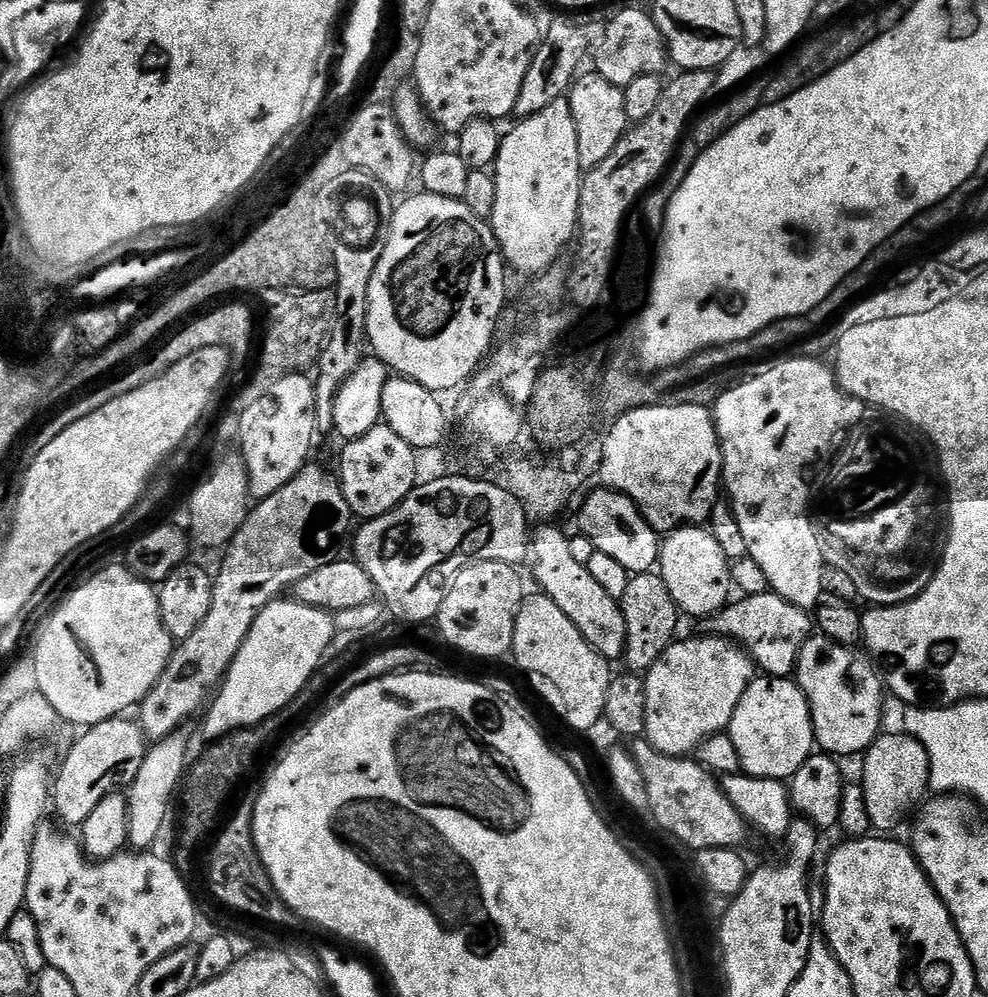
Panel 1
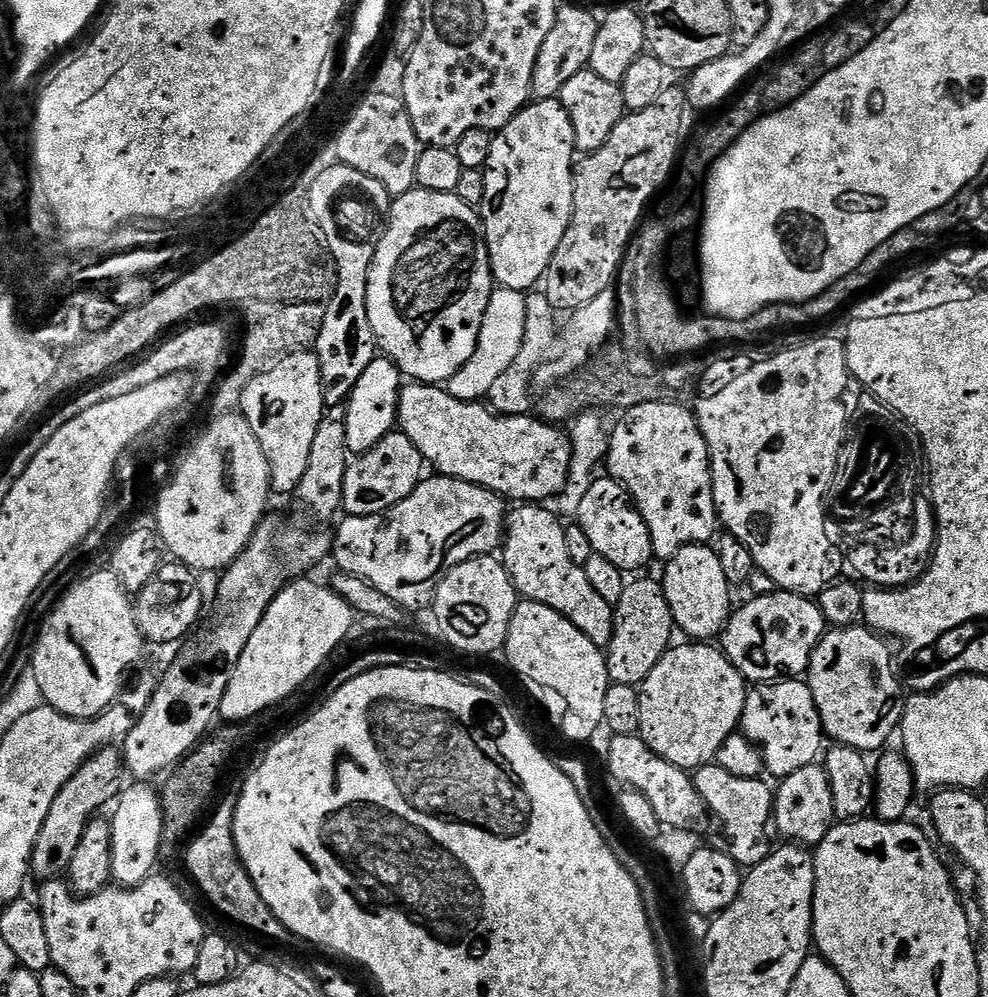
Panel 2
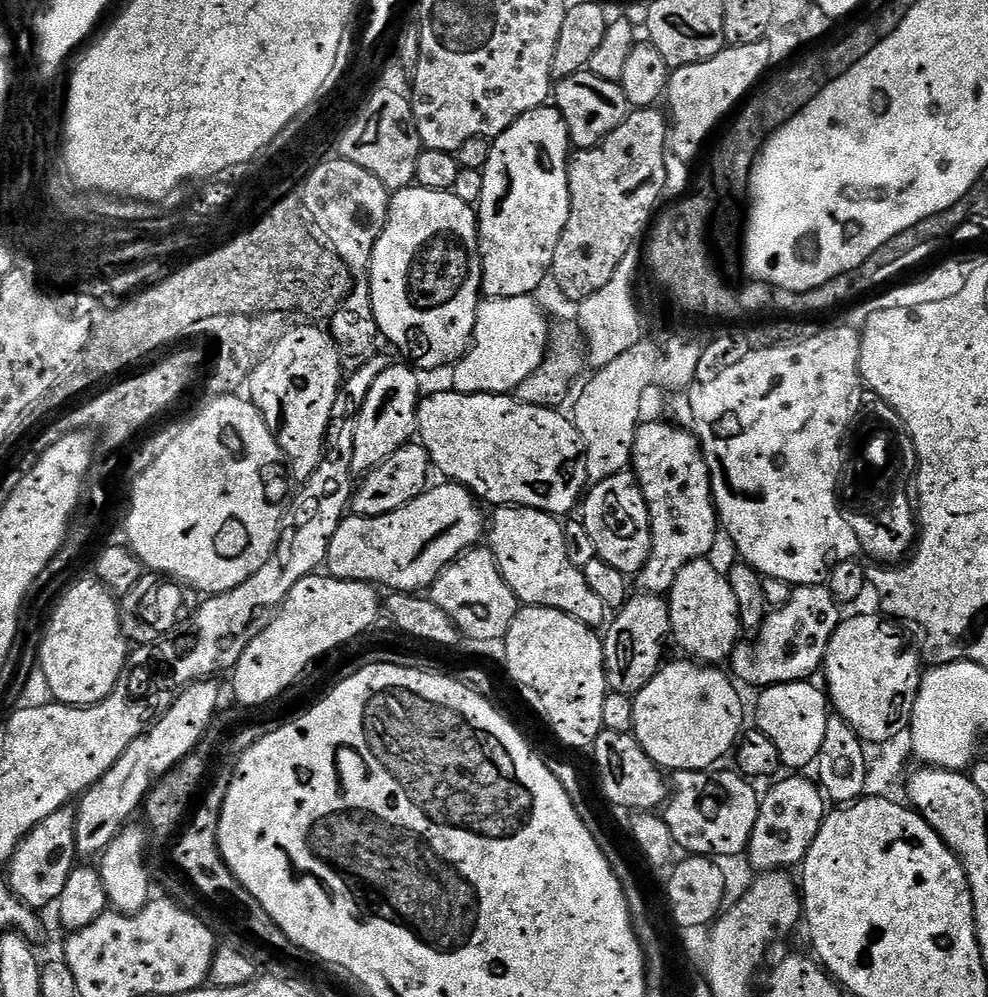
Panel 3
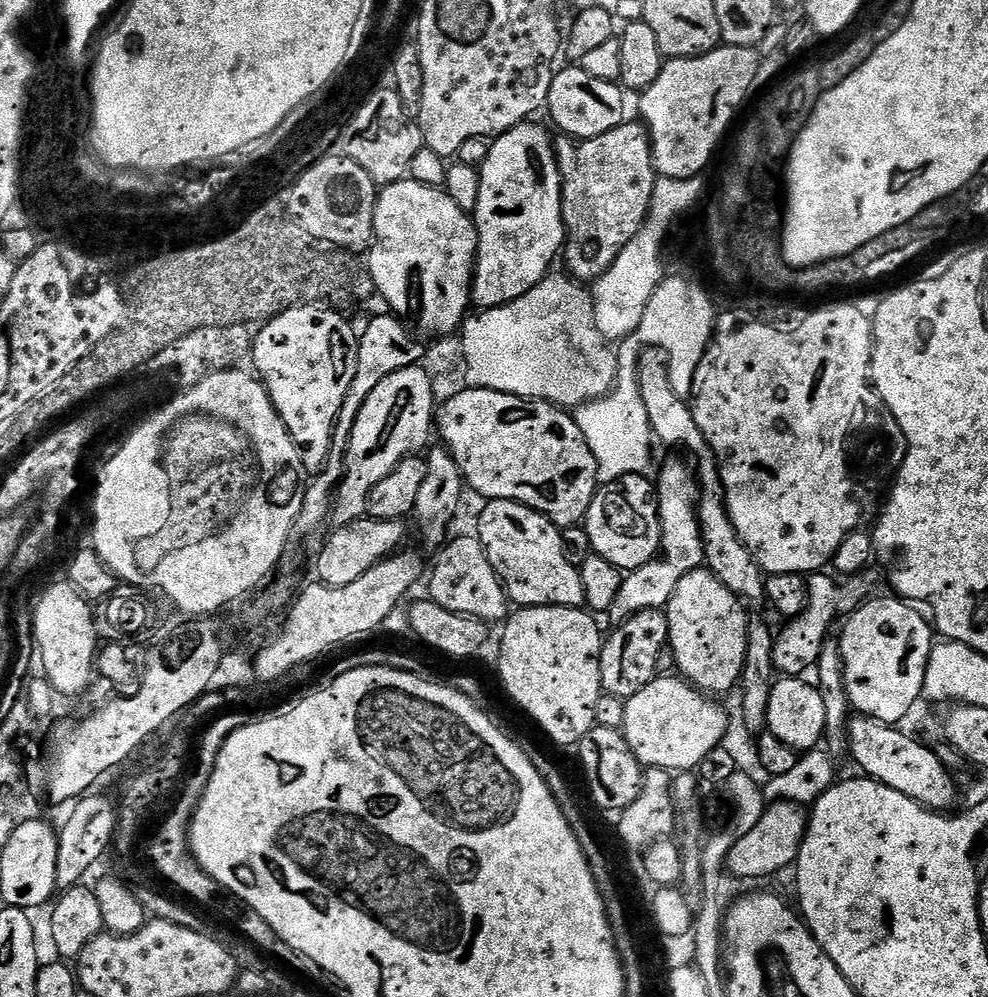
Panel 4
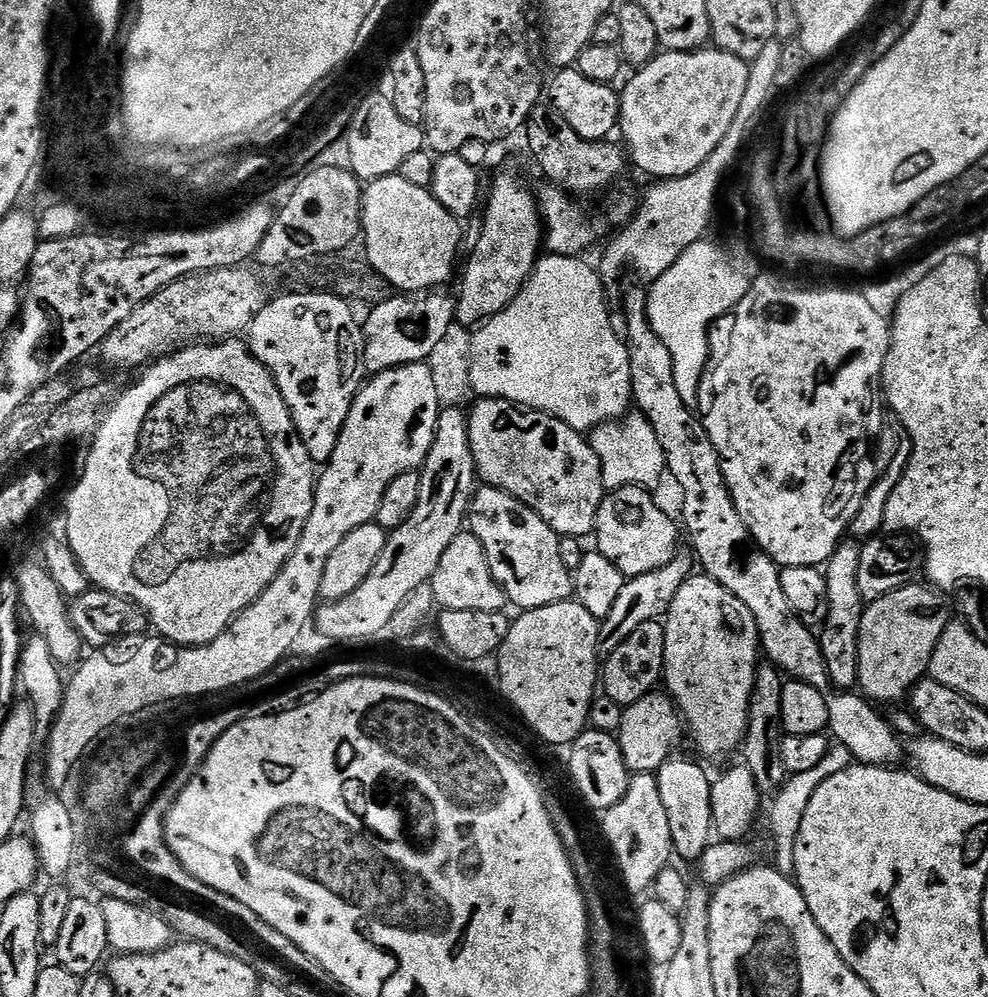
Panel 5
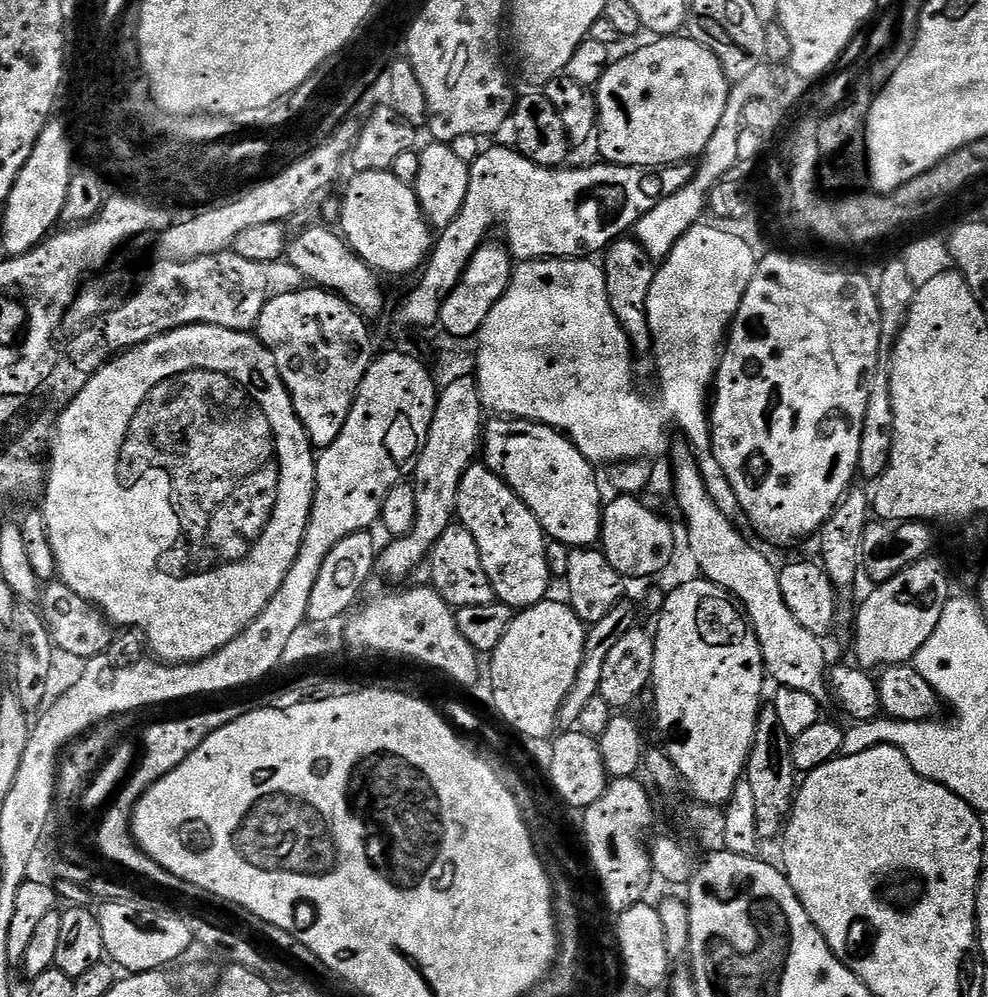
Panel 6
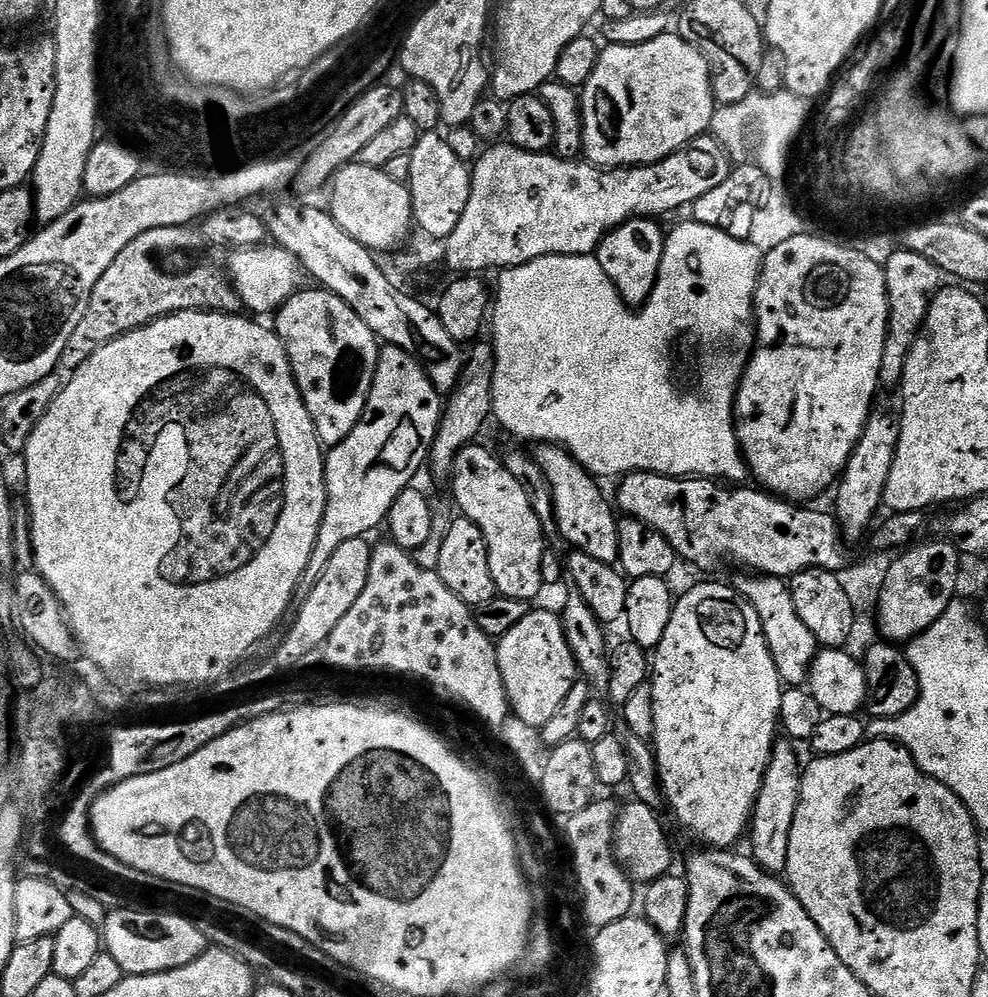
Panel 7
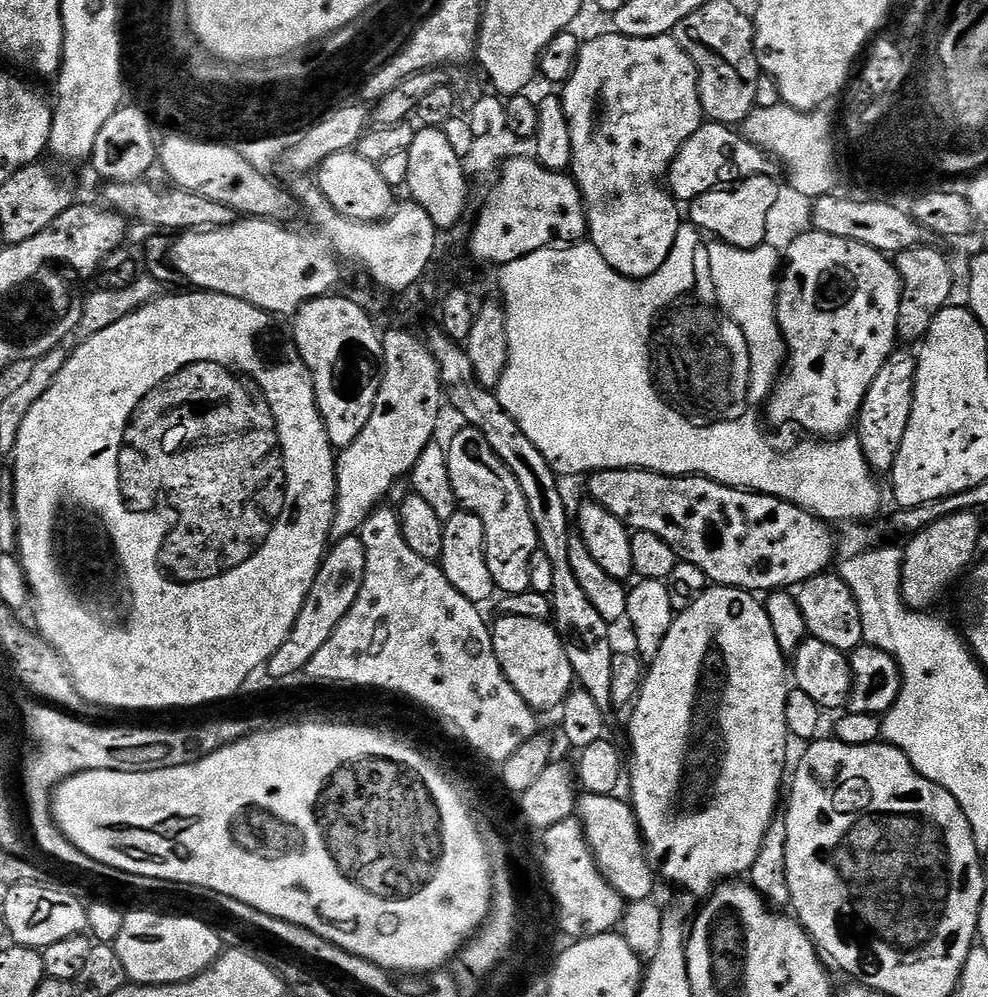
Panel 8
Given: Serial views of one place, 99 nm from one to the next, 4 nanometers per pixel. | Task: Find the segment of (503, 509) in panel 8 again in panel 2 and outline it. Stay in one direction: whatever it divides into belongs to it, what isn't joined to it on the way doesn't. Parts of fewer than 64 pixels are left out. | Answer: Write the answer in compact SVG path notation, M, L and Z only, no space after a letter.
M528 502L523 506L511 509L506 520L506 535L502 541L502 559L504 569L510 574L517 593L523 599L533 600L542 606L550 606L558 610L594 646L601 650L607 649L608 643L614 638L614 622L616 614L613 605L606 602L590 586L590 578L586 578L583 567L570 558L566 550L565 525L560 516L548 506L536 502Z

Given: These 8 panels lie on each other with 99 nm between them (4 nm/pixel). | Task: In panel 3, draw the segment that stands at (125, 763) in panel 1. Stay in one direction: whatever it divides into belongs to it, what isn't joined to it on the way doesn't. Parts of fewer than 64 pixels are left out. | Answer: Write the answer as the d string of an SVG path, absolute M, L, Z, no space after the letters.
M67 806L48 818L42 818L42 822L38 822L38 826L34 826L34 830L30 830L28 837L16 847L15 854L8 861L6 881L21 903L39 910L48 902L60 898L66 878L70 878L77 864L76 813Z

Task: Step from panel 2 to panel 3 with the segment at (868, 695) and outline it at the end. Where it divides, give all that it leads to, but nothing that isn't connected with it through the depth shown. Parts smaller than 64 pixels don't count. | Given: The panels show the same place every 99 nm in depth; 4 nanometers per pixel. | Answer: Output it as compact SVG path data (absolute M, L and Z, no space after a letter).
M852 616L841 619L840 625L828 643L824 655L822 677L828 683L826 695L834 709L835 715L846 718L850 726L860 735L860 739L872 744L884 744L895 736L909 731L912 722L914 702L918 698L922 667L922 652L916 644L903 632L901 625L895 619L877 616Z

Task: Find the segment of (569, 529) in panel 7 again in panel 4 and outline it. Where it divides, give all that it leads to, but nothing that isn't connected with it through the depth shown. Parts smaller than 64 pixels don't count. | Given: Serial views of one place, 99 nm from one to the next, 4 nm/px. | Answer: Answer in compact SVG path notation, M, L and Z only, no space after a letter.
M466 387L460 394L454 395L448 401L441 403L438 408L438 436L441 436L443 447L454 458L454 462L460 468L464 476L467 487L472 488L478 495L484 496L485 501L490 500L513 500L519 504L525 504L527 508L532 508L536 512L542 513L547 520L552 521L557 528L575 528L583 521L584 516L590 510L590 502L596 496L598 487L597 474L598 466L595 464L594 454L587 445L586 438L583 437L582 430L576 425L575 415L571 411L558 408L546 400L523 400L521 396L511 396L498 390L486 390L485 388Z

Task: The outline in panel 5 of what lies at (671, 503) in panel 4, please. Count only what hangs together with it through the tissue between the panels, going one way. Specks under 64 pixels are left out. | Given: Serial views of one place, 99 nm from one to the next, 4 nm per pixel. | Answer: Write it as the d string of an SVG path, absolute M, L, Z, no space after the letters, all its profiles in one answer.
M680 554L675 560L662 566L662 570L625 579L622 594L618 594L618 599L614 602L614 610L610 610L608 617L600 621L598 642L601 657L606 658L611 652L618 650L618 646L622 646L622 642L626 642L626 638L630 638L630 634L634 634L634 630L642 626L642 622L667 617L670 606L674 602L674 594L678 594L678 590L688 581L688 577L693 575L694 568L690 560L689 564L684 554Z

